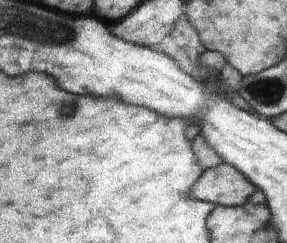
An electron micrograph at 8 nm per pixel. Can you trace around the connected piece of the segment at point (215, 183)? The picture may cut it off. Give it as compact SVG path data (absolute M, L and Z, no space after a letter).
M222 163L204 169L203 175L192 186L191 194L214 205L234 207L248 203L248 198L256 190L255 185L239 169Z

